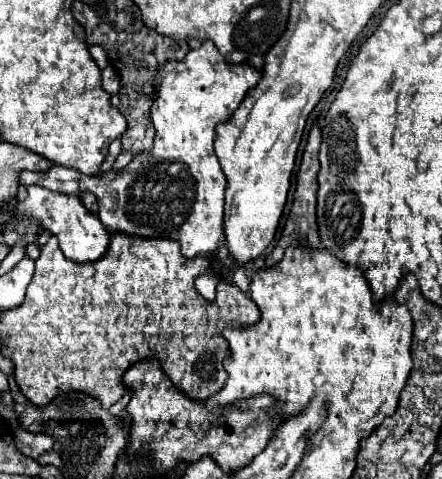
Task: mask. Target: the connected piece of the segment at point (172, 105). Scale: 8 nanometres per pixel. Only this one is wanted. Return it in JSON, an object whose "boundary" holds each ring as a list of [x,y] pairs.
{"boundary":[[[204,41],[202,47],[192,49],[182,61],[168,61],[158,67],[154,79],[154,101],[150,107],[150,121],[156,129],[154,145],[150,151],[138,153],[130,165],[120,171],[108,171],[102,177],[84,175],[80,171],[52,165],[44,173],[22,173],[20,183],[40,185],[60,193],[74,193],[80,195],[82,191],[90,191],[100,199],[100,205],[112,211],[100,211],[100,221],[108,229],[108,233],[124,233],[136,235],[144,239],[174,239],[182,247],[184,257],[196,257],[204,251],[214,251],[224,245],[224,231],[222,231],[222,213],[224,213],[224,189],[226,177],[220,169],[218,157],[214,153],[214,129],[218,123],[232,117],[244,95],[256,87],[262,73],[252,69],[250,65],[228,65],[216,45],[212,41]]]}

